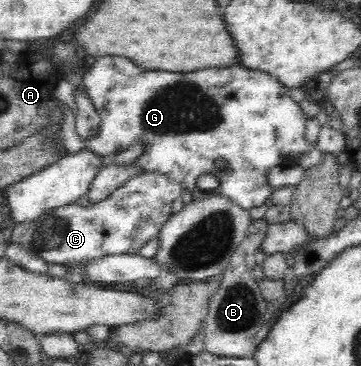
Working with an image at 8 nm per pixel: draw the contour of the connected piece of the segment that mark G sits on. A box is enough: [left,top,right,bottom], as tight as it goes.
[81,56,316,208]

